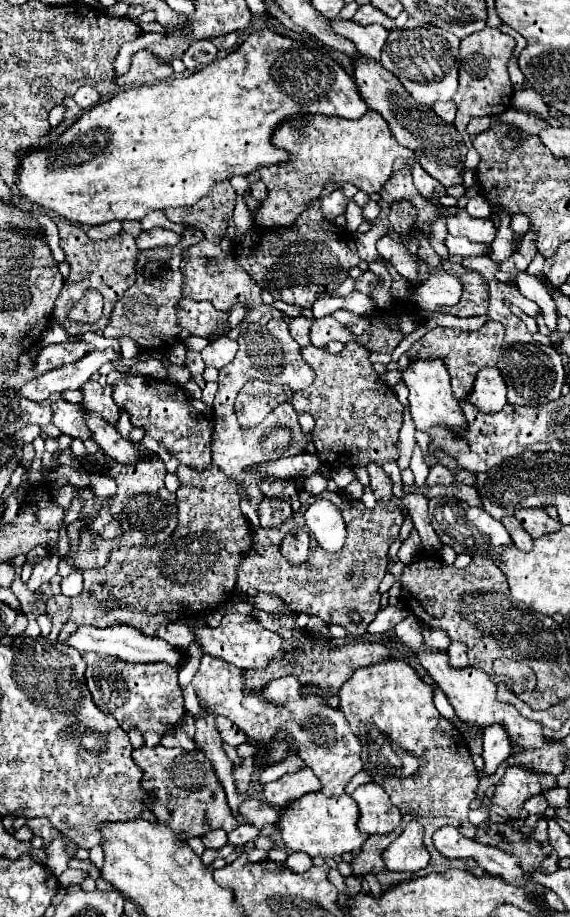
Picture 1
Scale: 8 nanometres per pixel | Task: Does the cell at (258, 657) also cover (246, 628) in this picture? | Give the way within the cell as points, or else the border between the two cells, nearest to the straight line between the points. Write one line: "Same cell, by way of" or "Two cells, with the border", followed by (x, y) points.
Same cell, by way of (252, 643)

